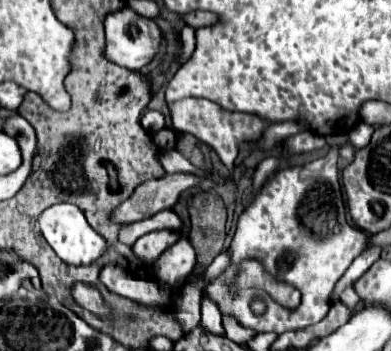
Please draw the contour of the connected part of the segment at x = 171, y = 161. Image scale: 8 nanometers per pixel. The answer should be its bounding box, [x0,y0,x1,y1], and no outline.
[159,149,209,177]

